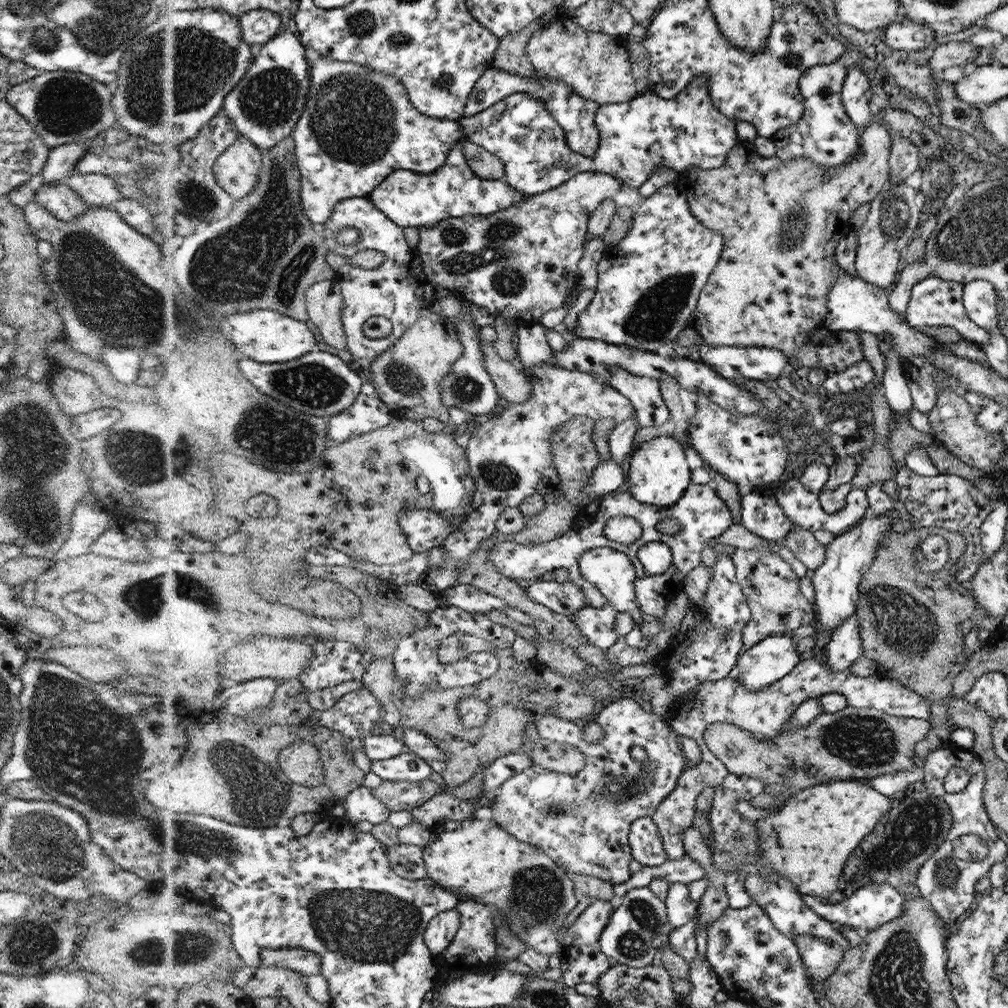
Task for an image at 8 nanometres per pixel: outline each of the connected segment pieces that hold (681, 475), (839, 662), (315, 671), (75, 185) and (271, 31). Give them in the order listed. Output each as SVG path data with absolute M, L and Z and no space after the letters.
M661 434L648 442L642 442L628 458L629 492L642 504L651 504L668 510L670 505L676 505L691 488L690 468L684 458L684 448L669 434Z
M857 612L851 614L830 637L827 648L829 671L840 673L848 669L863 654L863 639L859 633Z
M319 640L315 644L315 657L300 676L308 690L332 688L352 680L364 680L374 656L360 653L350 641Z
M77 170L71 172L66 178L71 186L80 195L88 207L104 205L113 207L114 203L122 198L119 186L111 176L105 174L82 174Z
M254 10L242 18L243 35L254 46L264 46L278 36L282 28L282 14L272 10Z

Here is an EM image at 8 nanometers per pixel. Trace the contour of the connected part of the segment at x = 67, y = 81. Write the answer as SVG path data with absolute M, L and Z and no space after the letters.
M58 70L42 72L32 80L12 85L5 99L44 139L50 149L68 143L92 141L98 133L109 129L116 121L111 100L113 92L104 83L80 72Z

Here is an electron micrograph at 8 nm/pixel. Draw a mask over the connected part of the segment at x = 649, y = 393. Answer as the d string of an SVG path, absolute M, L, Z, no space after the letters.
M612 367L610 374L611 386L631 399L635 406L638 425L660 427L669 419L670 412L660 394L658 379L633 375L622 367Z

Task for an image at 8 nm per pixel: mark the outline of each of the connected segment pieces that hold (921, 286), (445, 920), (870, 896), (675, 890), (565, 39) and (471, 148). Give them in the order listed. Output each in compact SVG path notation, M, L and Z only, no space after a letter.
M926 277L911 288L911 297L904 316L912 328L924 326L951 326L962 337L971 339L980 346L991 340L991 334L980 328L968 315L963 305L963 285L954 281L942 280L940 277Z
M451 909L440 913L427 927L426 943L431 954L437 959L442 957L444 949L450 944L460 927L460 913Z
M886 881L870 882L861 886L852 894L852 896L836 903L836 905L824 905L819 898L812 895L802 895L803 904L808 906L808 909L814 913L819 914L819 917L839 925L844 928L856 929L861 933L870 932L886 922L890 923L898 916L902 916L904 912L904 904L906 900L899 894L895 888Z
M677 882L671 884L668 898L664 901L667 906L668 922L673 928L684 926L696 913L697 904L690 898L690 883Z
M563 11L548 26L543 26L532 33L525 46L525 52L533 68L540 75L554 78L570 86L574 92L583 95L584 98L592 99L600 105L628 102L636 96L626 38L585 31L583 28L576 27L574 19L567 17Z
M468 140L460 142L468 166L476 176L484 180L503 180L505 176L504 163L491 152Z

